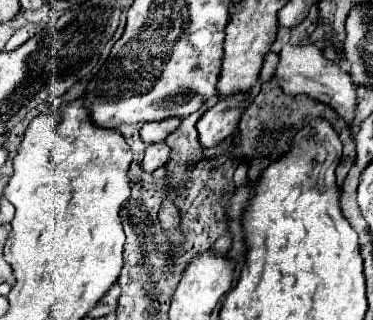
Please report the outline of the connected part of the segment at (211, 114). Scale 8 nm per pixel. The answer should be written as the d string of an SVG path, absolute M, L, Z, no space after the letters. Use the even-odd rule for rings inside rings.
M238 94L228 100L220 98L212 108L208 108L196 124L198 134L200 134L200 144L204 148L212 148L220 144L226 136L230 136L240 120L242 106L246 102L248 102L248 96Z

